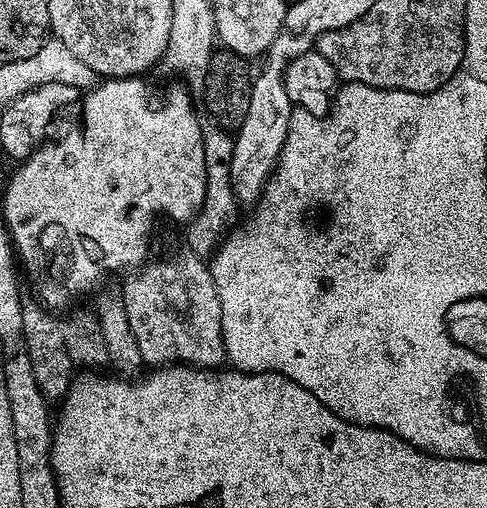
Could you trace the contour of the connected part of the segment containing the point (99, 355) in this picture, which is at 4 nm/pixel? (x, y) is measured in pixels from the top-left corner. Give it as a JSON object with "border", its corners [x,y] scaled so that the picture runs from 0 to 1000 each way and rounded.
{"border":[[[53,583],[45,589],[45,620],[49,622],[49,646],[45,663],[49,667],[51,695],[62,701],[66,732],[74,740],[74,756],[82,772],[99,787],[125,787],[136,781],[144,768],[144,756],[156,742],[152,726],[158,720],[177,720],[168,724],[209,724],[220,719],[218,671],[209,659],[209,648],[201,636],[199,624],[187,618],[152,618],[146,626],[117,626],[117,616],[105,614],[76,585]]]}

